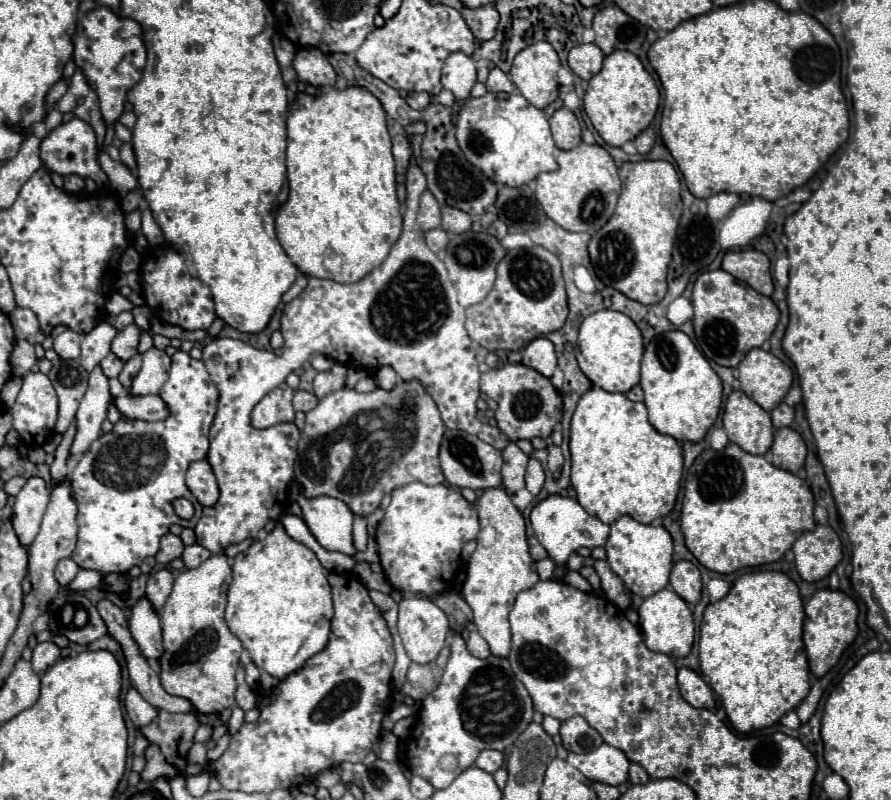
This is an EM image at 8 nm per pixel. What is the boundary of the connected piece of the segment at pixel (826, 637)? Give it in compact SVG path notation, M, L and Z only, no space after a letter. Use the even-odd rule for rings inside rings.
M819 589L805 603L805 625L803 641L809 659L809 669L815 677L823 677L841 657L841 653L853 643L857 636L857 603L843 591Z

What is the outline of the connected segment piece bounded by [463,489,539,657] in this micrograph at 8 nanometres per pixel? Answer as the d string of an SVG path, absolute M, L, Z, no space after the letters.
M485 489L475 503L481 531L477 535L477 549L467 562L467 579L463 595L473 609L473 623L479 635L489 643L491 655L507 657L511 649L511 629L507 613L511 611L517 593L533 587L539 581L535 561L529 555L525 519L511 503L503 489Z

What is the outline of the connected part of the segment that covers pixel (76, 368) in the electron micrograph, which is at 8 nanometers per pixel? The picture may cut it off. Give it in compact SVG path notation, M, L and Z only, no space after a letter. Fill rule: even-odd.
M61 359L49 371L49 379L59 397L59 419L57 433L63 433L75 419L79 401L87 389L87 371L81 367L79 359Z

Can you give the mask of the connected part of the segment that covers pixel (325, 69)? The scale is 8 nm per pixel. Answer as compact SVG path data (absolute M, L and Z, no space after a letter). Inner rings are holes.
M317 47L299 49L293 59L293 67L297 71L297 77L305 83L311 83L315 87L335 85L337 73L333 71L327 55L323 51L317 51Z

